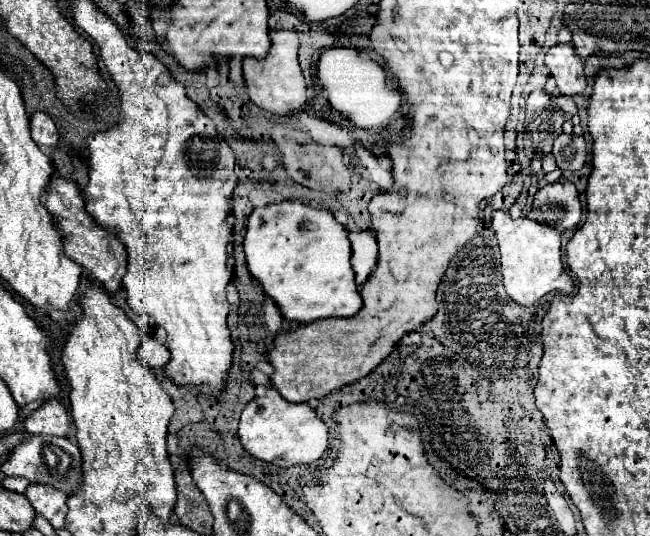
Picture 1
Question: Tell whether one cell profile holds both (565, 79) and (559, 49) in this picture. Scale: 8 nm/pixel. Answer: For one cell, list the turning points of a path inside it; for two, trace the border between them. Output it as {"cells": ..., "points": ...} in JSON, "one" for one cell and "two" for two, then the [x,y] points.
{"cells":"one","points":[[565,64]]}

